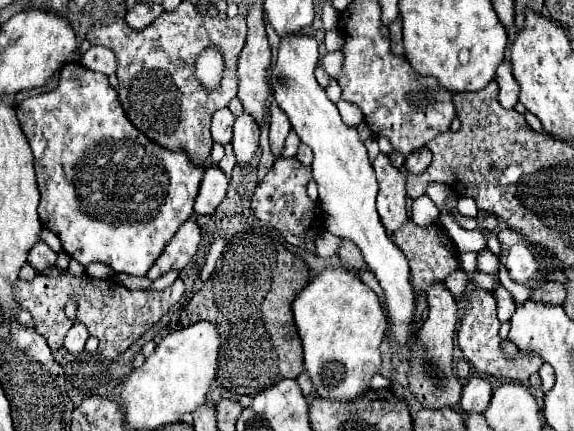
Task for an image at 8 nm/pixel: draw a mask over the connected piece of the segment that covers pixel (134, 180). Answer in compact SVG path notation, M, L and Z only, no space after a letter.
M66 63L60 71L58 87L24 99L16 113L36 157L34 167L40 187L38 215L42 225L54 231L62 249L84 267L100 261L116 273L146 275L170 237L192 215L194 199L208 165L192 163L186 151L170 151L138 131L126 117L108 77L86 69L82 63Z

